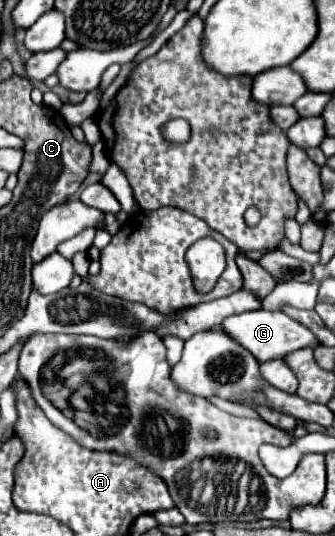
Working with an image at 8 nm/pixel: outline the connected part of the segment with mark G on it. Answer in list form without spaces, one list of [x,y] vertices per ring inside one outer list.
[[[247,311],[247,313],[239,313],[233,317],[227,317],[223,321],[223,329],[245,349],[249,349],[257,361],[265,363],[269,359],[283,359],[287,357],[291,351],[303,349],[303,347],[317,347],[319,341],[317,337],[299,321],[291,319],[289,315],[285,315],[283,311]]]

